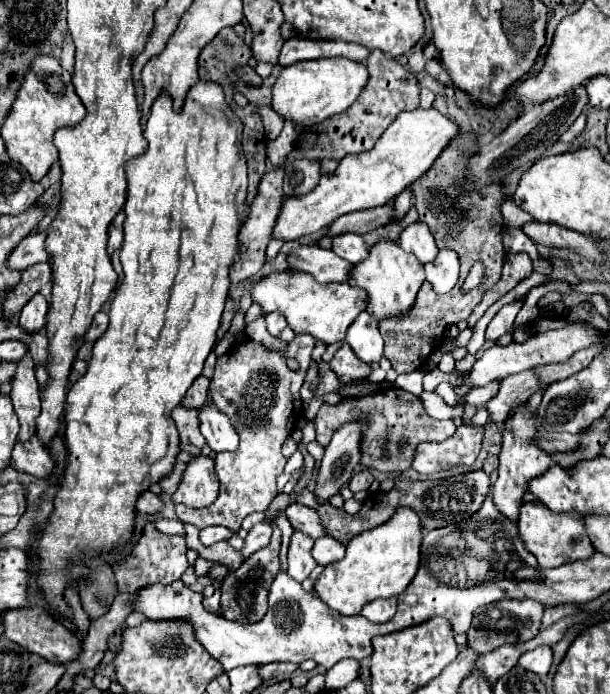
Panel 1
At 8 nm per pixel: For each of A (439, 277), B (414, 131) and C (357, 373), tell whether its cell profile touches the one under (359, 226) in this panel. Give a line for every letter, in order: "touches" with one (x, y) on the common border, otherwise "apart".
A: apart
B: touches (358, 211)
C: apart

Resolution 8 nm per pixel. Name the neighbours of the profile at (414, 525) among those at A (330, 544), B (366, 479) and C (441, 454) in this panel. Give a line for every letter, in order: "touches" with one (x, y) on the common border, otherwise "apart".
A: touches (338, 559)
B: apart
C: apart

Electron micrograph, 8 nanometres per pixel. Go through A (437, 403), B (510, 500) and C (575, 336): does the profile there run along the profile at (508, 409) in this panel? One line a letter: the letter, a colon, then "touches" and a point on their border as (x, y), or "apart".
A: apart
B: touches (511, 414)
C: touches (516, 373)

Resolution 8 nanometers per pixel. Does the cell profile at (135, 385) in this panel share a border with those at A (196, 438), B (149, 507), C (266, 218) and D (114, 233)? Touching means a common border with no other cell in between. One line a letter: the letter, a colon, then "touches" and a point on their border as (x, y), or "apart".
A: touches (175, 424)
B: touches (136, 500)
C: touches (237, 248)
D: touches (122, 228)

